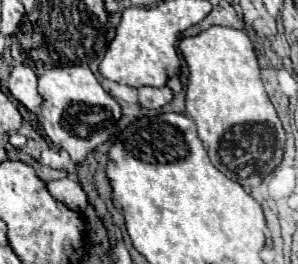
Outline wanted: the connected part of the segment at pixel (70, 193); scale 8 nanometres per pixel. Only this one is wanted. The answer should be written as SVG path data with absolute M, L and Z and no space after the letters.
M60 178L60 180L52 180L46 184L48 192L62 204L66 204L66 208L74 210L74 212L84 212L84 208L88 206L86 202L86 194L84 190L70 178Z

